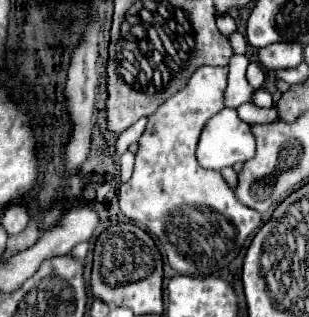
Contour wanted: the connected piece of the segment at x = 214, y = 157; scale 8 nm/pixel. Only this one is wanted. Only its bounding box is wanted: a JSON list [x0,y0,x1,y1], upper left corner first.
[197,108,255,170]

